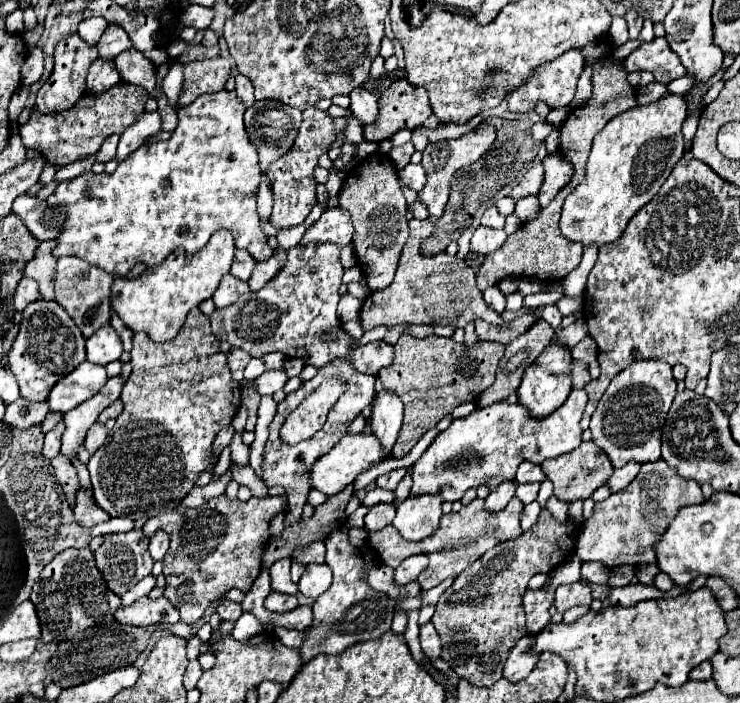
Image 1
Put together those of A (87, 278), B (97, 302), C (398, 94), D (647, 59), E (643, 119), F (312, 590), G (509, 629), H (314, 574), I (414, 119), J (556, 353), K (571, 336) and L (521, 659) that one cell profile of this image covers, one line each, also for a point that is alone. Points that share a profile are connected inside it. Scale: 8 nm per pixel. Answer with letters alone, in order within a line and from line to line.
A B
C I
D
E
F H
G
J
K
L

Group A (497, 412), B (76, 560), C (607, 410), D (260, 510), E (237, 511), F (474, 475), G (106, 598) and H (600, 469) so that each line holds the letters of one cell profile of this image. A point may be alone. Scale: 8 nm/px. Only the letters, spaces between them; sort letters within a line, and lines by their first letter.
A F
B G
C
D E
H

